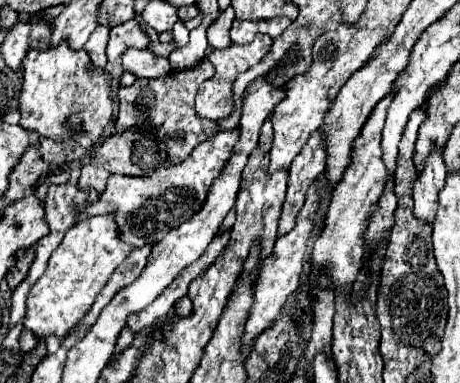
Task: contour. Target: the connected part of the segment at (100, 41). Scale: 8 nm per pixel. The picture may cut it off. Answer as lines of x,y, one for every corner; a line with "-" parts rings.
98,25
98,29
90,35
88,43
84,45
92,57
92,65
96,67
106,67
108,59
106,59
106,41
108,41
108,33
110,33
110,27
108,25

